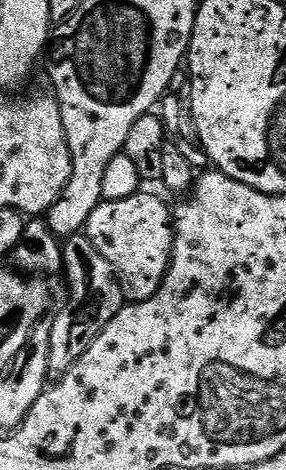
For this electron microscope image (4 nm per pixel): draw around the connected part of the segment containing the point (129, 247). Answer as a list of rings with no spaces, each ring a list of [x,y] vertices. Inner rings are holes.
[[[147,191],[130,199],[100,202],[90,215],[86,235],[102,251],[106,263],[116,272],[123,300],[128,303],[153,297],[168,273],[172,261],[172,247],[176,244],[174,213],[164,201],[151,197]]]

